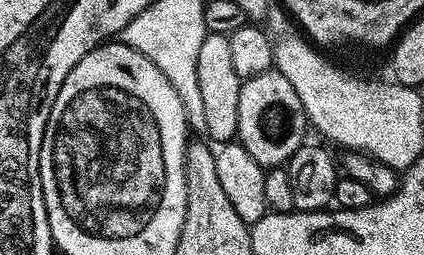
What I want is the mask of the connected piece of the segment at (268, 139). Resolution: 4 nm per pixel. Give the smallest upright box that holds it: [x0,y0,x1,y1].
[237,70,308,170]

